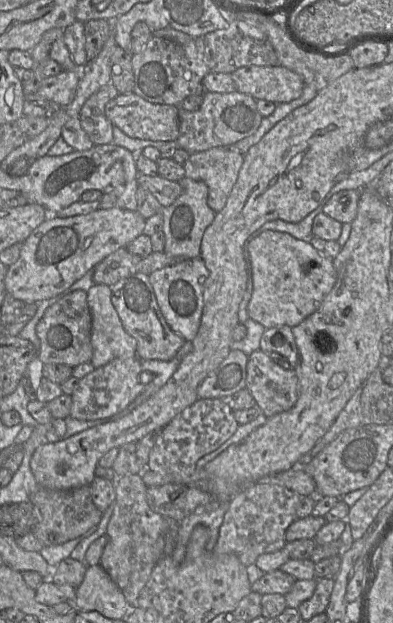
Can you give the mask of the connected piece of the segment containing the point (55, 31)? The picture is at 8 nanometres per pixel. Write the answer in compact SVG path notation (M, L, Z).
M53 28L42 36L37 46L30 52L33 59L32 77L22 83L24 96L36 94L43 80L43 66L47 60L56 61L64 70L78 69L64 42L64 29Z

